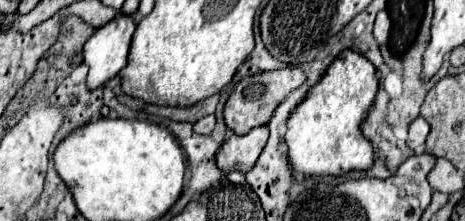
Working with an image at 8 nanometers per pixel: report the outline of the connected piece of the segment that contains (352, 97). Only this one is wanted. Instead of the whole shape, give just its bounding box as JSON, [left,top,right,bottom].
[287,50,377,178]

